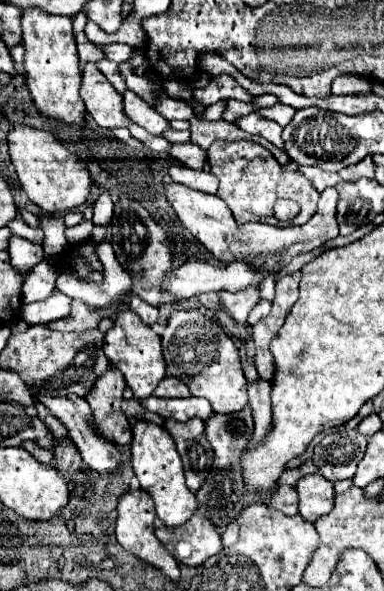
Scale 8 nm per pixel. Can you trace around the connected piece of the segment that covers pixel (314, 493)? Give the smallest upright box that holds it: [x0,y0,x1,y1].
[295,473,335,523]

